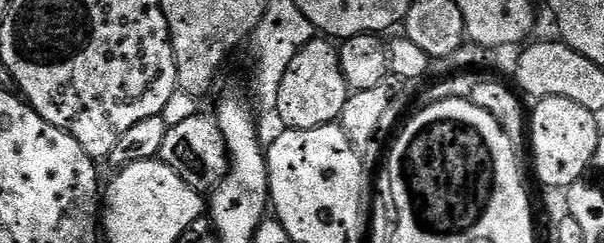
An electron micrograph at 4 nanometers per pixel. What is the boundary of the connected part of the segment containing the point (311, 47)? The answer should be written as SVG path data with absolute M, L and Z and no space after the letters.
M315 37L297 50L297 55L287 66L285 77L279 86L274 115L275 118L280 118L284 122L283 126L290 131L318 129L339 120L349 94L346 77L342 77L337 44L324 37Z

